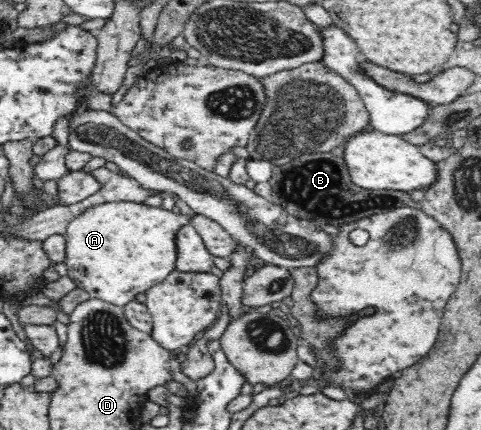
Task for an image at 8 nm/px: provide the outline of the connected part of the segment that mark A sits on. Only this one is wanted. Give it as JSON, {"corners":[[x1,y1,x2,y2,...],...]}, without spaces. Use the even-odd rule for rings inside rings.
{"corners":[[104,202,100,205,87,207,69,223,64,234,66,275,74,280,76,287,84,290,90,299,99,299,122,308,137,294,159,284,175,269,176,232,181,226,189,225,191,218,191,215,175,214,161,207,149,207,144,203,137,202]]}

